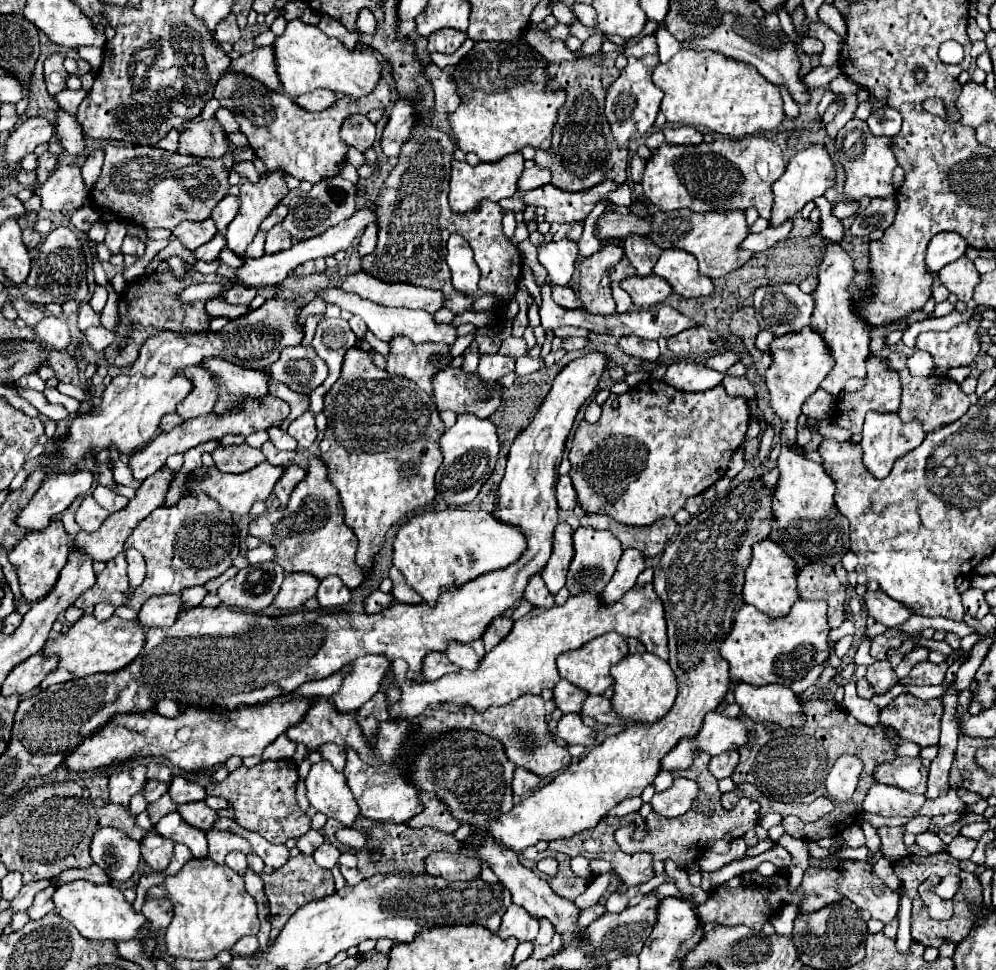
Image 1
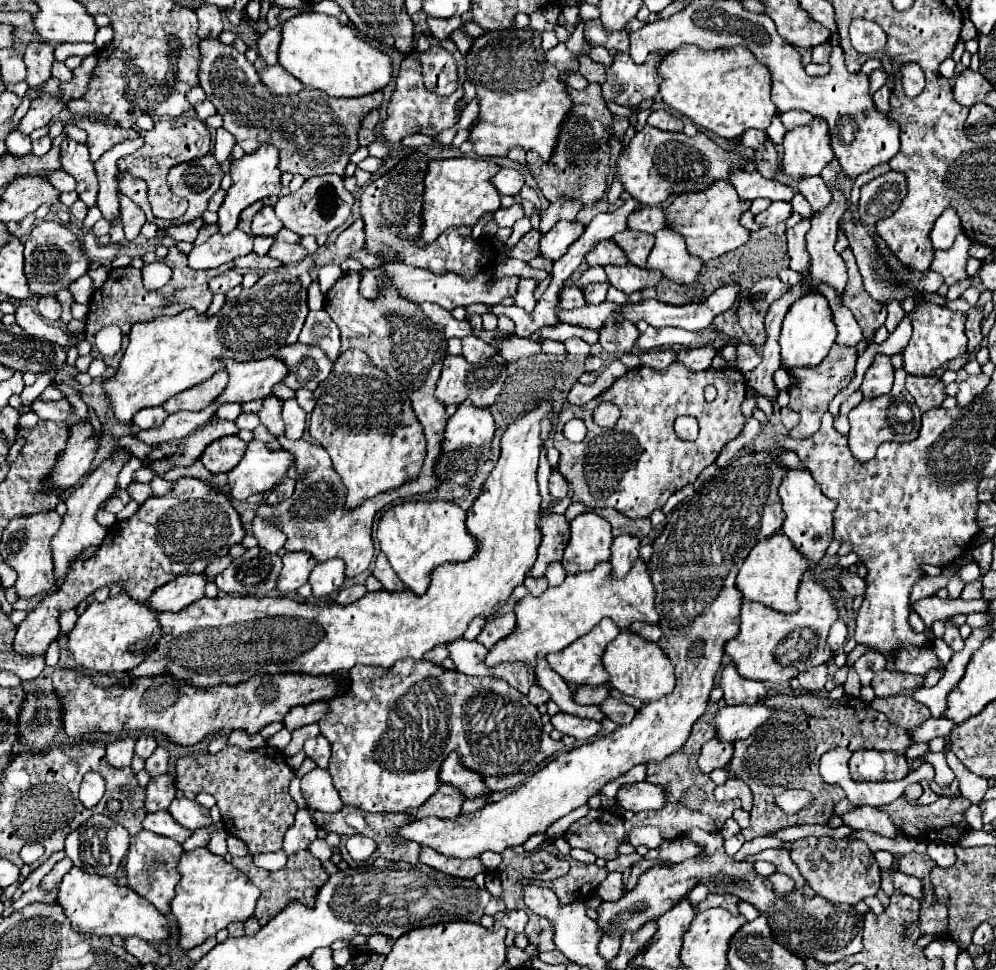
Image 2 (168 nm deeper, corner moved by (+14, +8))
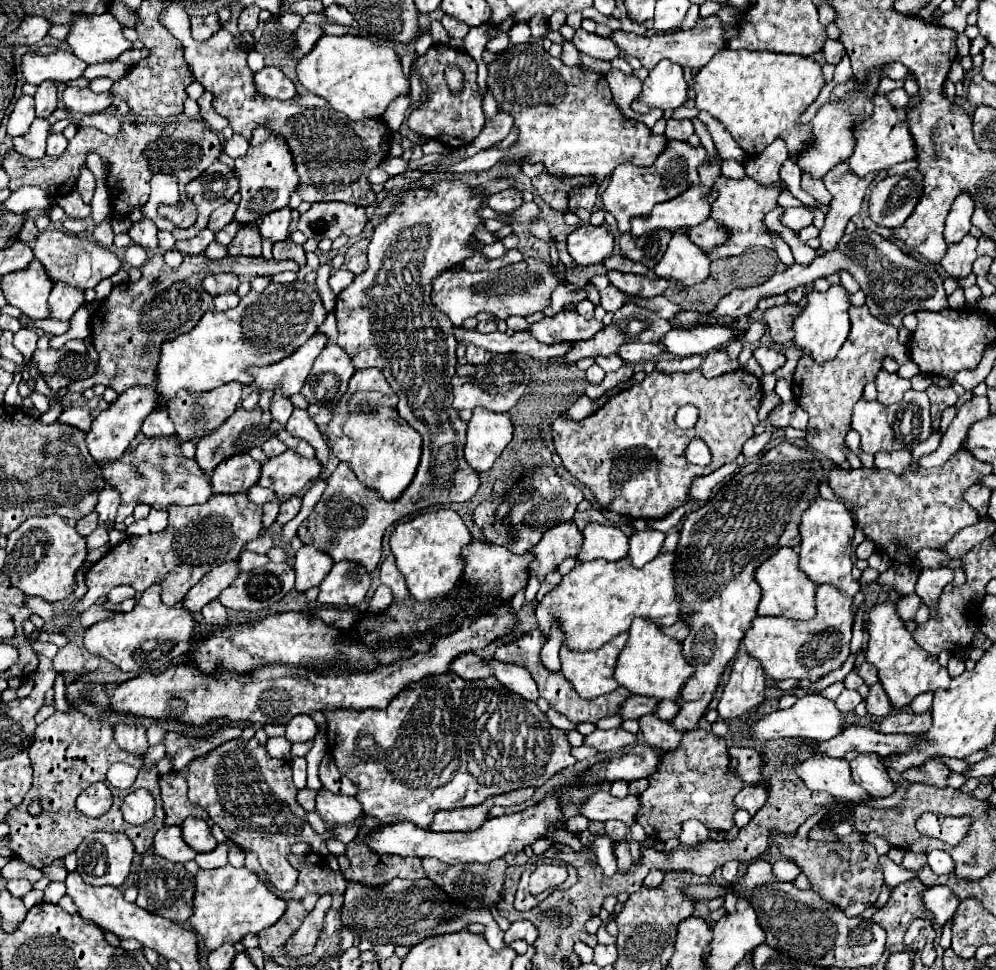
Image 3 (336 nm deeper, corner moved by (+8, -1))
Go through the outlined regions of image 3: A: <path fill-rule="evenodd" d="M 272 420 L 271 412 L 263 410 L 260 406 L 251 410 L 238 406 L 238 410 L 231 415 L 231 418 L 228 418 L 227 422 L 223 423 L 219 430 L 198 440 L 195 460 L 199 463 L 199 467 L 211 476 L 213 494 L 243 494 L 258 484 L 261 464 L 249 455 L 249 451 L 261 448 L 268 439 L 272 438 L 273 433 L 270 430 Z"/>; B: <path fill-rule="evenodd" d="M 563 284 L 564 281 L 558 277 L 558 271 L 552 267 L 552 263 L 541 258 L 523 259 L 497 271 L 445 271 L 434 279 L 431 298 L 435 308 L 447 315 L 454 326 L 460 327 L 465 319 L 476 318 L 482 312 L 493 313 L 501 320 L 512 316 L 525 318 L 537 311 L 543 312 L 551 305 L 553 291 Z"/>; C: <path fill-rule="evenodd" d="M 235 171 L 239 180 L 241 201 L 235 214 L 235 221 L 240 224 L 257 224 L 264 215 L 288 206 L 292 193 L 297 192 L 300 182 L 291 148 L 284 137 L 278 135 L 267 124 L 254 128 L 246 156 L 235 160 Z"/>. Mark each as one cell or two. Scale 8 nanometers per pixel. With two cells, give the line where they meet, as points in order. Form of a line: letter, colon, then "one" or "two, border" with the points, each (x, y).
A: two, border (248, 453), (233, 454), (223, 461), (211, 473), (211, 476)
B: one
C: one

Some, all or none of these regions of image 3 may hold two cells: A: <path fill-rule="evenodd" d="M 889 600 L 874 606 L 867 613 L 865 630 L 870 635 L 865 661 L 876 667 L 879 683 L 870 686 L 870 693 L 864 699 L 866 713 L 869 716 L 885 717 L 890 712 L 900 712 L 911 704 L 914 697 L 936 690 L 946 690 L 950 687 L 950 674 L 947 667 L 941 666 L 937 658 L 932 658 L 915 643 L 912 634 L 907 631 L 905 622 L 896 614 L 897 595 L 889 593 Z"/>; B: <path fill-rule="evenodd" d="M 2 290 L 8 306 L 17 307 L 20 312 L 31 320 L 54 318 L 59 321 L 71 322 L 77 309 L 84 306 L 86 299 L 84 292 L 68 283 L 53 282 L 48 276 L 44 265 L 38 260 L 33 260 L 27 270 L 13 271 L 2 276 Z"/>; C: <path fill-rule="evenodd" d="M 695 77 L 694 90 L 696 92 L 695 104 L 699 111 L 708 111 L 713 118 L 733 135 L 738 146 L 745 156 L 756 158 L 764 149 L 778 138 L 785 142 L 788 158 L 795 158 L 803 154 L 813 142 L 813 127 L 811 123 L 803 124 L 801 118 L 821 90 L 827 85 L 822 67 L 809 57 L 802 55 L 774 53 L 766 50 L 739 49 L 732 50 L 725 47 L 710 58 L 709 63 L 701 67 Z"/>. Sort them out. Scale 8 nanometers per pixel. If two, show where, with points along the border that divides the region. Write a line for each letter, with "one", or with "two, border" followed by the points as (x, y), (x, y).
A: two, border (880, 682), (886, 696), (894, 710)
B: two, border (55, 282), (48, 296), (50, 316)
C: one

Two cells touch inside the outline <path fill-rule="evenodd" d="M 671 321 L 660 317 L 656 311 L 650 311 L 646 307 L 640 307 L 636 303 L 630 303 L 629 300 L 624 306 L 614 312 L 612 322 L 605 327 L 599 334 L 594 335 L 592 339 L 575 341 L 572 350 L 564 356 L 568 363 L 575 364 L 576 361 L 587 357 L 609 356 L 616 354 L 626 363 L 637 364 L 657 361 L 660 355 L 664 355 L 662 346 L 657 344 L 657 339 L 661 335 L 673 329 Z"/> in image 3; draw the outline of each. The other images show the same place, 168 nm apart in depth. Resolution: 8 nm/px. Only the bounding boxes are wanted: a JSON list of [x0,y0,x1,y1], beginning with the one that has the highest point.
[[564,300,673,364],[615,342,664,364]]

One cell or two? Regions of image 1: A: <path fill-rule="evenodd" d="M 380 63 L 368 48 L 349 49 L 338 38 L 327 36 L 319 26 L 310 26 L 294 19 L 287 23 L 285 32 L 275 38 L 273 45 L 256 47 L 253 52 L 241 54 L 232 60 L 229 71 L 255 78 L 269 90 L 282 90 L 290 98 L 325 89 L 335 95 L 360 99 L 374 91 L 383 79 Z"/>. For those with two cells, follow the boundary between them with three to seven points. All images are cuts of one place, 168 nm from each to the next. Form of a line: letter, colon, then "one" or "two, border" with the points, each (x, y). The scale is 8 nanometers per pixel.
A: two, border (273, 45), (276, 73), (282, 89)

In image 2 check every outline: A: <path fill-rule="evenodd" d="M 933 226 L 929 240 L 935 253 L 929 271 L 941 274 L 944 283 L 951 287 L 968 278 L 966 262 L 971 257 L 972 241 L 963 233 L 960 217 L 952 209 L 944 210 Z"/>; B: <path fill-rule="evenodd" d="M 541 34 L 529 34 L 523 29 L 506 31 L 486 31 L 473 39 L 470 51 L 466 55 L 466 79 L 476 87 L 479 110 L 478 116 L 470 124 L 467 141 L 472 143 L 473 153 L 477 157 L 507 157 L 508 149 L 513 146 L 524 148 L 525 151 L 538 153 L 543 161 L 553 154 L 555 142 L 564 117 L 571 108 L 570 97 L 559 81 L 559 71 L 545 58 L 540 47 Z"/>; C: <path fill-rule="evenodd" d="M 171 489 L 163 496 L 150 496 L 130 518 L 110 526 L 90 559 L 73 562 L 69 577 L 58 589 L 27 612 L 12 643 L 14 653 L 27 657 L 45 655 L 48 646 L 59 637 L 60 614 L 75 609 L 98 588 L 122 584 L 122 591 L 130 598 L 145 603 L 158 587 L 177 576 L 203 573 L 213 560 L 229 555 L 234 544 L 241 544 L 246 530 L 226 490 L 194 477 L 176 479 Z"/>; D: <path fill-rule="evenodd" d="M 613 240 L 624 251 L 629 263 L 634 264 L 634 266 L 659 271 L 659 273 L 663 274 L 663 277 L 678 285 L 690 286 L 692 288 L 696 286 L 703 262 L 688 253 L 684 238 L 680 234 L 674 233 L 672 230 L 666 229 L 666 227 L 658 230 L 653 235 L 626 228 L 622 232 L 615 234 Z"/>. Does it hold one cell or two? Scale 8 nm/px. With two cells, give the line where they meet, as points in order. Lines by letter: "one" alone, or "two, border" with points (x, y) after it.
A: two, border (962, 233), (953, 240), (947, 249), (935, 251)
B: one
C: one
D: two, border (653, 234), (653, 245), (647, 255), (645, 267)

